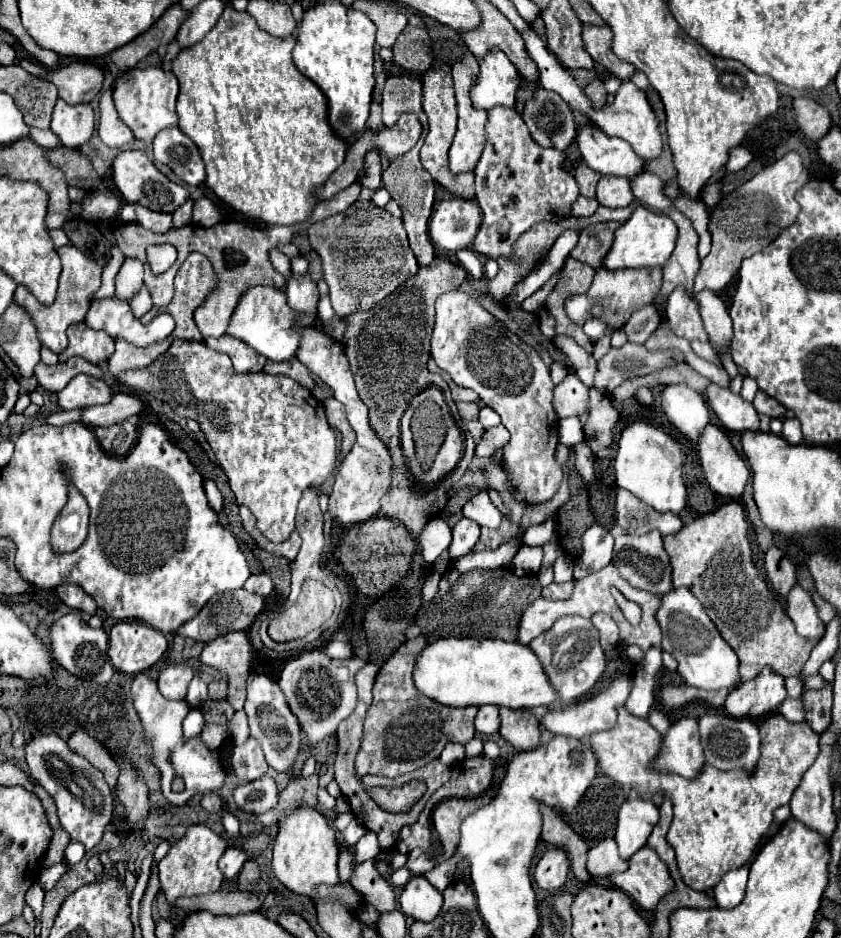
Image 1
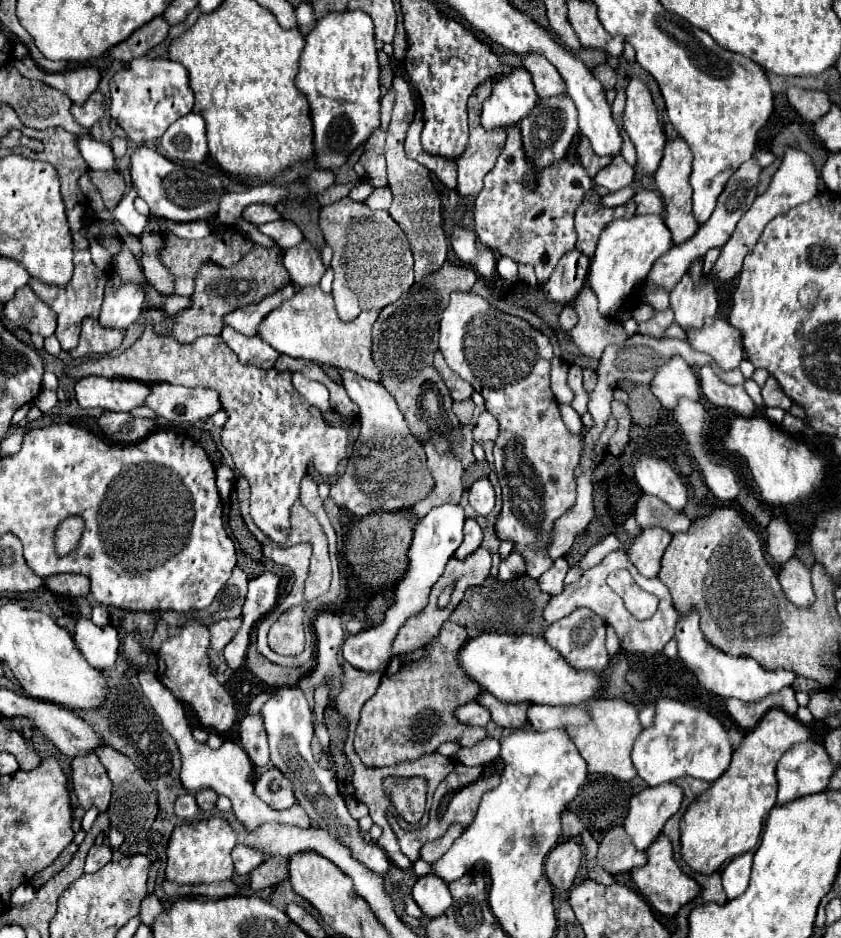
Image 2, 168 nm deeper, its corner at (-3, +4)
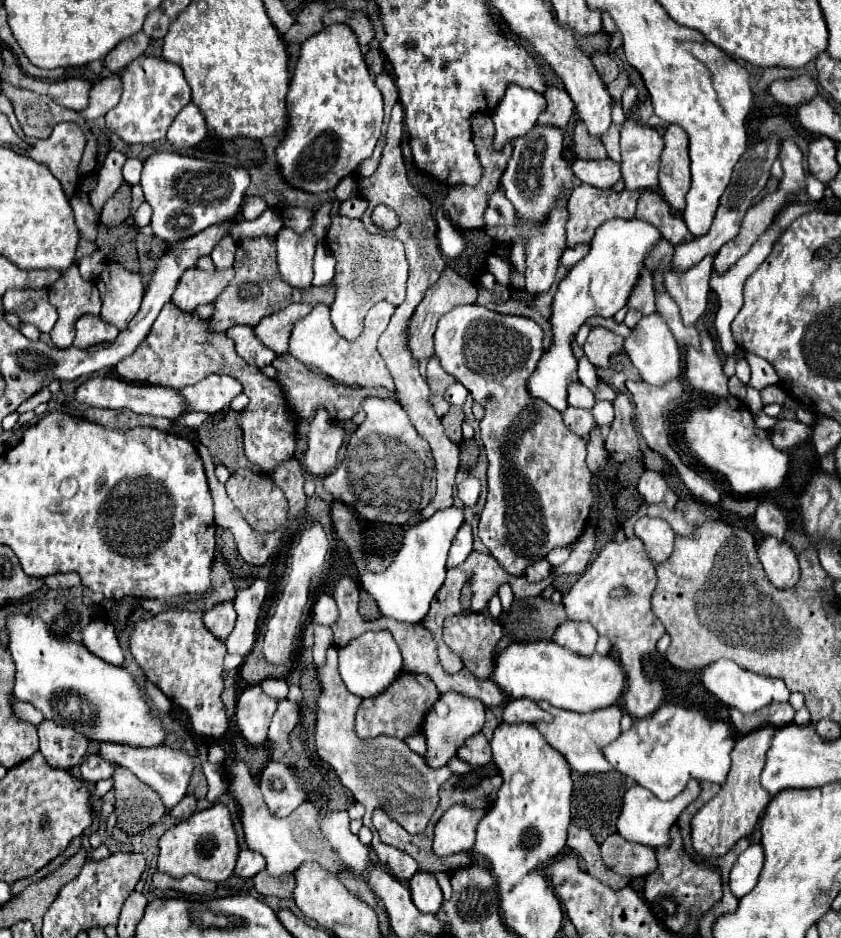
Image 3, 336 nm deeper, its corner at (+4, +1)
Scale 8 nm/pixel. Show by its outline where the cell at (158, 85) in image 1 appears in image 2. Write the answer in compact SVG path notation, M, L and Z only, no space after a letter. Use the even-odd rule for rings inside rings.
M135 58L127 68L111 78L111 116L119 120L119 128L133 142L145 144L163 136L163 132L193 108L187 70L167 58Z

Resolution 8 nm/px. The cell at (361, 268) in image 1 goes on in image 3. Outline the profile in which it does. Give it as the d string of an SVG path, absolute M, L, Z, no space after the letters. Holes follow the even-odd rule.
M340 215L332 217L326 243L336 259L336 299L330 307L332 323L338 335L352 341L362 333L364 317L378 301L400 305L406 299L408 263L404 257L404 245L396 237L370 235L358 219L346 219Z

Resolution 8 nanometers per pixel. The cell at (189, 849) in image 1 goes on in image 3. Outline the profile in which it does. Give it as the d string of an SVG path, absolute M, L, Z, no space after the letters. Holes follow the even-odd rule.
M216 803L204 811L196 811L194 815L190 815L188 821L180 821L160 837L158 869L172 877L184 877L192 873L200 879L210 879L214 883L220 883L232 875L238 853L240 845L230 811L226 805Z

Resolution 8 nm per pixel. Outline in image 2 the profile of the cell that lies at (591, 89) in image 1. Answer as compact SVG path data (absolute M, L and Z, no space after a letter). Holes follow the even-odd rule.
M599 64L595 70L593 70L593 76L601 82L603 90L613 90L615 88L615 70L609 66L609 64Z

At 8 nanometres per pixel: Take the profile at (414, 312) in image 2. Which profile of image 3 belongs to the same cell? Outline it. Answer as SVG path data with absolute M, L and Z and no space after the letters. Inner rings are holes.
M446 267L442 271L440 279L426 291L426 297L422 299L420 307L416 309L416 315L412 315L412 329L408 333L410 333L410 347L412 347L412 353L416 355L416 359L434 355L434 331L436 331L438 319L444 313L448 313L452 307L476 303L476 297L478 297L478 289L468 279L464 279L460 273L456 273L450 267Z

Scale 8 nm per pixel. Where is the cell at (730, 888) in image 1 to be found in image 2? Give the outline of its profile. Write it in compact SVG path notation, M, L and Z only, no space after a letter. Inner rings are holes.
M753 850L745 852L743 856L737 856L735 860L731 860L723 868L721 878L723 878L723 888L725 888L725 894L727 894L727 900L739 898L747 890L751 864L753 864L753 854L755 854Z

